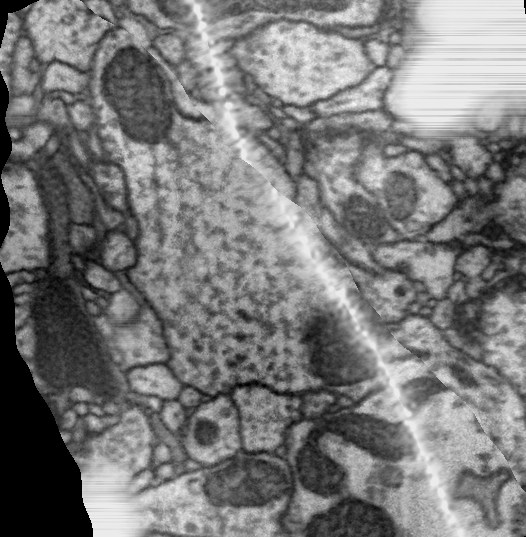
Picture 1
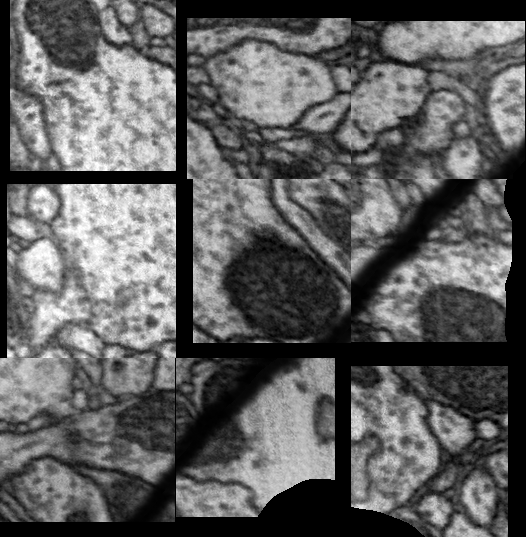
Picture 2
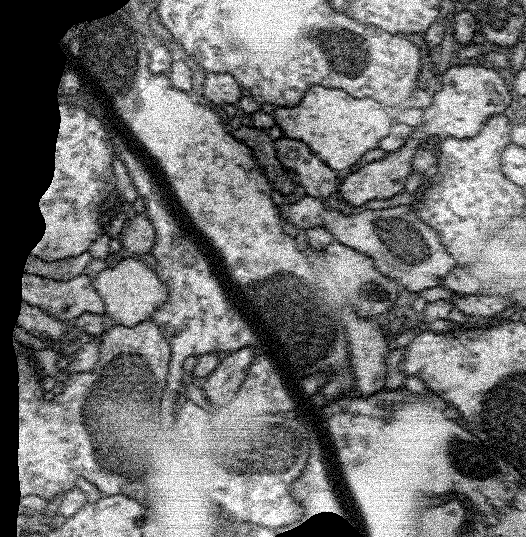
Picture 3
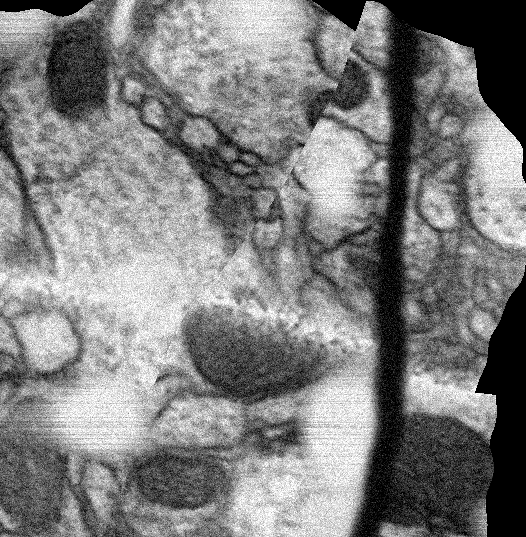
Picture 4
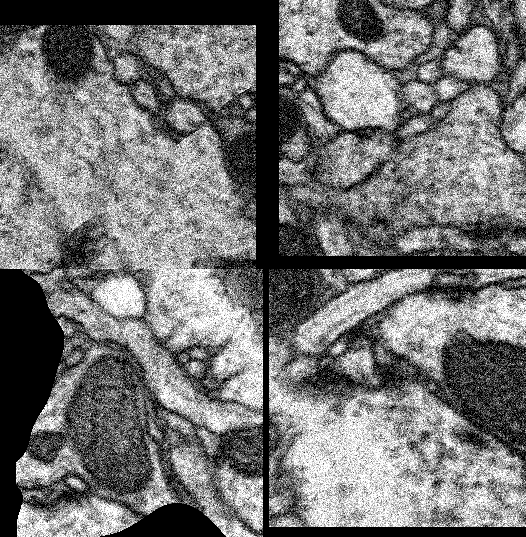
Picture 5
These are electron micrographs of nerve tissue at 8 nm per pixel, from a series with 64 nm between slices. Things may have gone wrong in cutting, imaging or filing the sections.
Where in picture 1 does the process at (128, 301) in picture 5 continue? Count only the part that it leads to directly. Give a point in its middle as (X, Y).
(123, 307)

